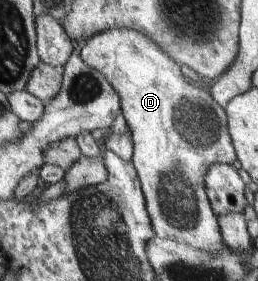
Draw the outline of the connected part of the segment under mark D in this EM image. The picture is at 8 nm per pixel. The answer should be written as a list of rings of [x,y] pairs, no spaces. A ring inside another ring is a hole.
[[[110,29],[94,35],[83,45],[82,60],[99,70],[119,92],[123,115],[133,136],[133,158],[145,192],[147,211],[153,229],[161,238],[177,240],[213,255],[230,250],[225,243],[221,224],[213,211],[205,189],[206,171],[216,163],[230,164],[237,152],[229,131],[226,109],[214,100],[211,93],[188,84],[180,65],[174,62],[151,37],[134,29]]]

